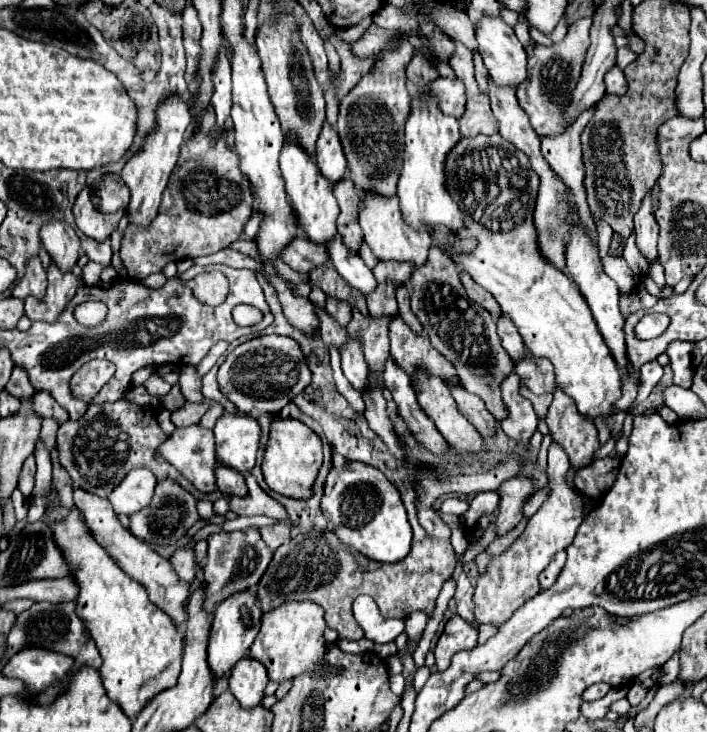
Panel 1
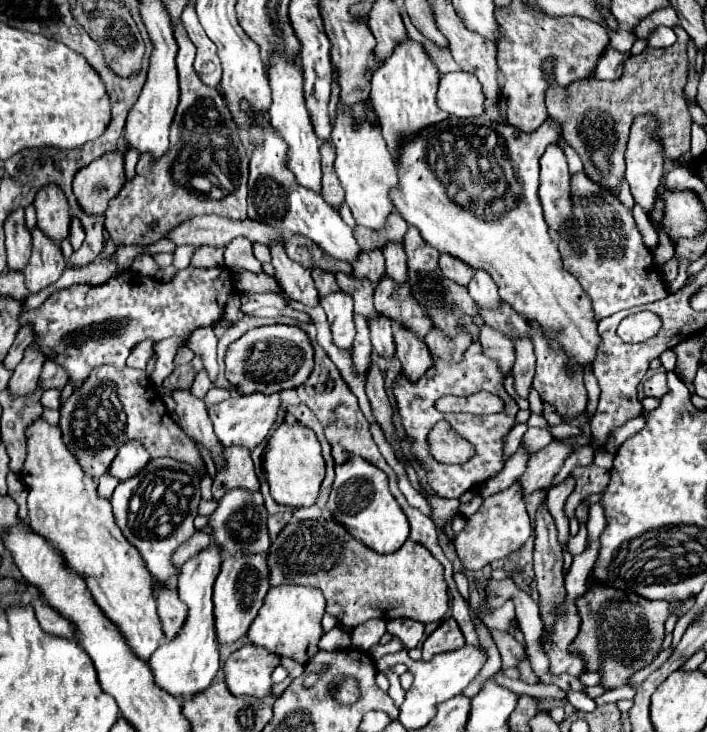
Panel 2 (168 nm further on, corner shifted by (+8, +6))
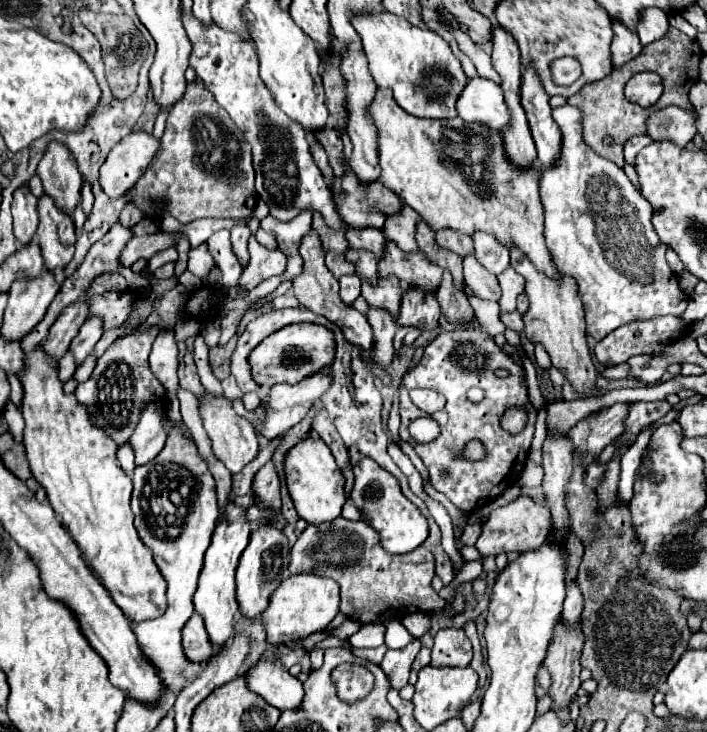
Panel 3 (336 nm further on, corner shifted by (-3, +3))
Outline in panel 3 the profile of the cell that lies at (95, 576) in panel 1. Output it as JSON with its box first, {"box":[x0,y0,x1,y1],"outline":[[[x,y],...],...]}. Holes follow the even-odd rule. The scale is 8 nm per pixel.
{"box":[17,343,167,623],"outline":[[[41,343],[33,351],[25,351],[25,365],[17,373],[23,385],[23,401],[21,401],[21,413],[25,417],[23,445],[27,449],[27,459],[33,477],[37,479],[39,485],[45,487],[53,511],[61,515],[61,521],[69,529],[71,537],[81,545],[83,555],[89,559],[101,583],[111,593],[113,601],[121,607],[121,611],[129,615],[133,623],[155,619],[163,615],[167,609],[167,597],[165,597],[167,583],[163,581],[159,569],[155,567],[151,551],[143,545],[143,541],[135,531],[133,513],[129,505],[131,491],[133,491],[131,477],[121,469],[119,461],[115,459],[117,443],[109,435],[105,435],[103,429],[91,423],[87,415],[87,407],[83,407],[75,399],[75,393],[63,391],[65,383],[59,379],[57,371],[59,371],[59,361],[49,357]]]}

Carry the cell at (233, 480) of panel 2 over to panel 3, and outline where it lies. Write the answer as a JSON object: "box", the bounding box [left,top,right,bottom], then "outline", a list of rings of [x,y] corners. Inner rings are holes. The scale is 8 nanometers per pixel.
{"box":[199,391,259,473],"outline":[[[209,391],[203,393],[203,397],[199,399],[199,411],[201,411],[201,419],[203,419],[203,427],[209,435],[209,439],[213,441],[213,453],[219,461],[225,463],[225,467],[231,473],[241,471],[249,461],[255,459],[257,449],[259,449],[259,437],[253,429],[253,425],[243,419],[241,415],[237,415],[231,407],[231,401],[227,397],[215,397]]]}

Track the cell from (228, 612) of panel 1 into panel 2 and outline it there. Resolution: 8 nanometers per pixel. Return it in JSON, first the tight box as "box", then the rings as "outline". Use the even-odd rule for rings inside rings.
{"box":[212,554,270,644],"outline":[[[266,554],[226,556],[222,560],[220,574],[214,582],[214,598],[212,598],[214,600],[216,638],[220,644],[234,644],[238,638],[242,638],[248,632],[268,590],[270,590],[270,586],[268,586]]]}

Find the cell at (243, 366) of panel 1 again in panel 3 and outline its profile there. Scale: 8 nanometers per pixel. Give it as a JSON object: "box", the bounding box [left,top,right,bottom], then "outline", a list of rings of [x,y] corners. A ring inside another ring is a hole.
{"box":[251,323,335,387],"outline":[[[293,323],[281,331],[269,335],[251,353],[251,371],[261,387],[273,387],[275,383],[297,383],[321,369],[329,367],[335,357],[333,333],[315,323]]]}

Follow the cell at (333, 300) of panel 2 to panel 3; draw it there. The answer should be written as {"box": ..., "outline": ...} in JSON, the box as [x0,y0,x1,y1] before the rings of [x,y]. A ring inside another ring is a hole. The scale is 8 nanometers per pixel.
{"box":[339,273,361,305],"outline":[[[355,273],[339,279],[339,285],[341,285],[341,299],[347,305],[351,305],[361,295],[361,279]]]}

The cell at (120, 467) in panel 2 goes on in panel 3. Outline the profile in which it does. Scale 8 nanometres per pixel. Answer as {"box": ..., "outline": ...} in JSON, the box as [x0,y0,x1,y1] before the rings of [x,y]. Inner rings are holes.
{"box":[131,407,167,465],"outline":[[[143,407],[143,415],[139,415],[137,429],[131,435],[137,465],[153,461],[157,453],[165,447],[167,433],[163,429],[163,417],[165,413],[159,407]]]}

